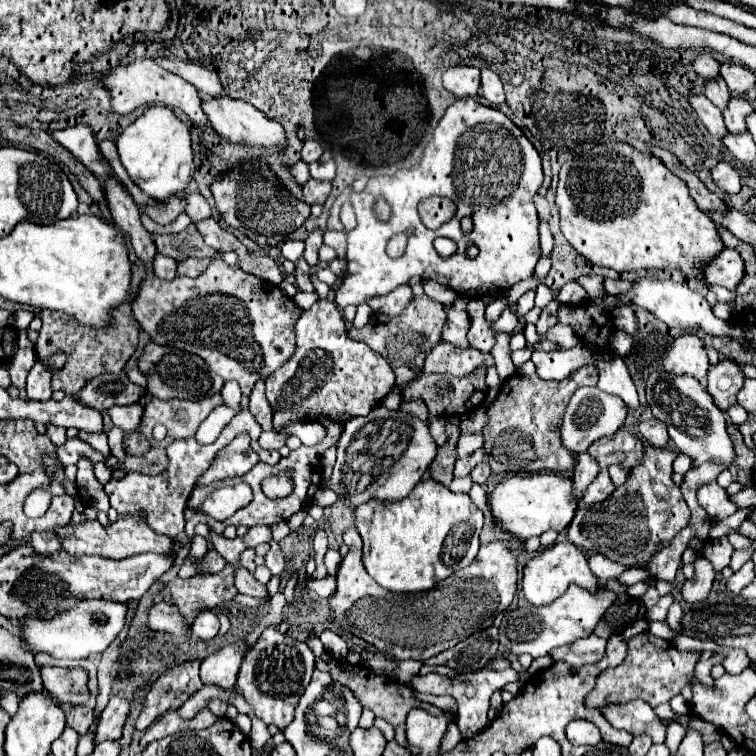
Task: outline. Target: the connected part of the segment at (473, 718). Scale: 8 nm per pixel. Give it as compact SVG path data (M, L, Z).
M509 668L509 670L481 670L481 672L467 672L455 678L447 678L447 676L439 676L435 672L429 672L425 676L415 674L411 678L411 686L421 692L421 694L433 694L433 696L443 696L443 694L451 694L455 696L457 704L459 704L459 712L457 712L457 726L463 734L463 738L475 736L477 732L483 732L489 726L489 718L487 718L487 710L489 710L489 698L495 690L503 688L507 682L519 682L521 680L521 672Z

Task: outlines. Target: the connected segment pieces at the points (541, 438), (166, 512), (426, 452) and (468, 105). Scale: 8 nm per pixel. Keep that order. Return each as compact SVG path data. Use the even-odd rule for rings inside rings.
M511 376L501 384L497 400L489 406L489 424L483 430L489 466L499 472L565 472L577 464L577 454L561 444L561 416L581 382L571 376L563 382Z
M243 410L239 414L235 414L235 418L225 426L225 430L221 432L223 436L209 444L209 446L201 446L197 444L195 438L185 438L185 440L175 440L173 444L169 444L167 448L167 456L169 456L169 468L161 474L161 476L145 476L145 474L137 474L137 472L129 472L125 474L121 480L111 478L109 484L105 484L105 492L111 498L111 508L115 508L119 514L127 514L127 512L139 512L145 510L147 512L147 522L155 532L167 534L171 538L175 538L179 532L183 532L185 528L185 516L183 510L188 504L191 491L193 490L197 478L203 474L209 466L211 460L215 458L215 454L225 448L235 436L239 434L249 434L251 438L259 438L261 428L257 424L257 420L253 418L251 412Z
M377 406L367 416L357 416L345 422L337 446L335 468L331 476L323 476L321 484L339 496L347 496L355 508L369 500L397 502L403 500L421 480L421 474L429 468L435 454L437 444L423 420L399 410L391 412L385 406Z
M473 98L457 100L455 104L451 104L447 108L445 116L441 118L439 126L435 128L433 140L427 144L425 156L419 162L419 166L415 166L411 170L399 170L395 176L371 178L363 192L351 192L351 188L347 188L335 200L329 220L327 220L327 230L345 230L341 224L341 218L339 218L341 206L345 202L351 202L351 206L355 208L355 216L357 216L357 226L347 232L347 256L345 256L347 276L343 278L341 288L335 294L335 304L341 310L349 304L353 304L353 306L367 304L369 298L383 296L401 284L409 284L409 280L413 276L419 276L421 280L435 280L447 288L453 288L459 296L465 296L467 300L481 300L487 292L503 292L503 290L511 288L515 282L527 280L533 274L537 260L541 258L539 216L537 216L537 208L533 202L541 184L543 184L541 156L533 148L533 144L525 138L525 134L507 116L495 108L475 102ZM377 196L383 196L385 202L391 206L391 216L385 222L379 220L373 210ZM429 196L449 198L457 206L455 216L437 230L425 228L425 224L421 222L419 212L417 212L417 204ZM465 216L469 216L473 220L471 232L461 230L461 218L465 218ZM403 232L409 238L405 254L401 258L389 258L385 252L389 238L393 238L395 234L403 234ZM439 236L451 238L457 244L457 252L453 256L443 258L437 254L437 250L433 248L433 240ZM469 244L479 246L479 254L473 260L467 258L467 254L465 254Z

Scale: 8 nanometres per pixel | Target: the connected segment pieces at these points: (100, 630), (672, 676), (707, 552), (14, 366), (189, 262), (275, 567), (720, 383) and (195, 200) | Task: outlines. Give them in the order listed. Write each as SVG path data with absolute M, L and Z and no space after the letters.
M109 600L79 602L75 608L55 616L53 620L35 620L35 618L25 620L21 624L25 632L23 638L31 652L47 652L53 658L81 660L91 654L101 654L111 646L111 642L125 628L127 610L129 610L127 604L117 604Z
M649 632L637 634L627 644L625 660L619 666L607 668L597 676L597 684L593 692L589 692L589 696L585 698L585 706L601 710L609 704L625 704L629 700L641 698L655 708L677 696L681 688L693 686L691 678L697 660L699 660L699 652L679 652L671 642L661 640Z
M727 538L705 542L705 548L701 552L701 556L705 556L705 560L713 564L715 572L721 572L725 566L729 566L731 554L733 554L733 546L727 542Z
M19 330L19 352L15 354L13 362L9 364L9 376L11 376L11 384L15 384L21 390L21 398L27 398L25 396L25 378L35 362L37 362L37 356L35 356L33 344L27 340L25 330Z
M187 258L183 262L179 262L179 276L189 276L189 278L197 278L199 274L205 272L205 268L209 266L209 258Z
M275 540L271 542L271 550L265 556L265 566L271 570L271 574L283 574L283 570L285 570L285 558Z
M721 360L717 366L709 368L707 392L713 396L713 402L721 412L727 412L729 406L737 404L737 392L743 384L745 374L733 360Z
M189 194L187 196L187 210L185 210L193 222L201 222L211 218L211 206L205 202L205 198L201 194Z

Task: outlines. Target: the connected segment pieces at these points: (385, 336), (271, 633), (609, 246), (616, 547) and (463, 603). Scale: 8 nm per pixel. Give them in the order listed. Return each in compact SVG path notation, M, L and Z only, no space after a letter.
M413 296L411 304L403 314L395 318L387 318L385 314L371 314L371 320L363 328L351 328L349 338L365 342L371 350L379 352L397 376L397 386L411 382L423 368L425 356L435 348L441 340L441 330L447 320L447 310L437 300L429 300L429 296Z
M269 626L259 636L257 644L247 652L239 670L237 686L233 686L229 694L241 694L249 702L257 718L283 730L293 720L293 708L311 680L311 674L315 670L313 660L315 656L305 642L293 640L291 636L281 634L273 626Z
M623 142L597 144L577 154L573 160L567 160L559 174L555 202L561 212L561 232L567 242L593 264L607 266L617 272L677 268L687 278L705 282L705 262L719 256L725 248L717 226L709 214L697 208L687 184L667 170L665 164L653 154L643 154Z
M647 444L643 452L643 464L629 474L627 482L615 488L615 492L601 504L589 508L581 504L567 530L571 544L577 544L587 552L605 554L627 568L639 568L639 564L645 564L653 552L669 544L677 532L689 524L689 506L685 504L679 486L671 480L671 464L677 454Z
M355 528L345 530L343 534L345 544L349 546L349 554L343 558L339 572L337 572L337 592L329 598L329 616L331 622L339 624L341 628L349 630L349 632L363 632L369 644L377 646L381 652L391 654L397 660L421 660L425 662L431 656L437 656L439 652L453 648L455 644L459 644L461 640L465 640L467 636L471 636L473 632L485 630L493 624L495 616L503 610L507 610L507 606L513 602L513 596L517 592L517 560L513 556L513 552L509 550L509 546L505 542L491 542L481 546L475 562L467 568L461 568L459 572L455 572L453 576L441 580L439 584L435 584L435 588L431 588L429 592L419 592L419 594L395 594L389 592L381 586L377 586L371 576L365 572L363 560L361 560L361 536Z

